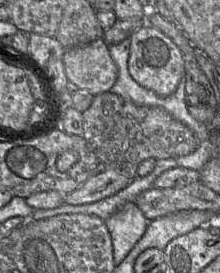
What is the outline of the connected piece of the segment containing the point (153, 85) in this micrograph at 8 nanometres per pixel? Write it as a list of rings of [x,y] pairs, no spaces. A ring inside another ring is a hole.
[[[146,23],[130,36],[128,71],[139,85],[162,97],[175,92],[184,75],[184,61],[177,45],[156,27]]]

